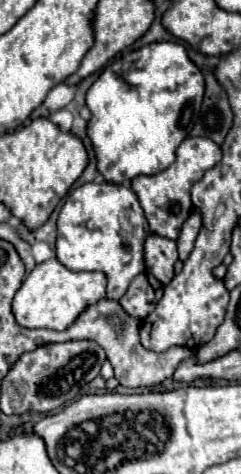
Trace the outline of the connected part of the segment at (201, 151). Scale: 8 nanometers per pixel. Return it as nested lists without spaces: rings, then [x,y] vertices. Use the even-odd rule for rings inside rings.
[[[186,138],[178,152],[176,160],[170,168],[154,174],[154,176],[136,176],[132,180],[132,190],[136,192],[140,206],[144,208],[146,220],[150,224],[150,230],[158,236],[178,240],[180,230],[184,220],[192,212],[192,202],[190,202],[190,188],[194,182],[198,182],[206,170],[216,166],[220,162],[220,146],[216,146],[210,138]],[[180,204],[178,212],[172,212],[172,206]]]

